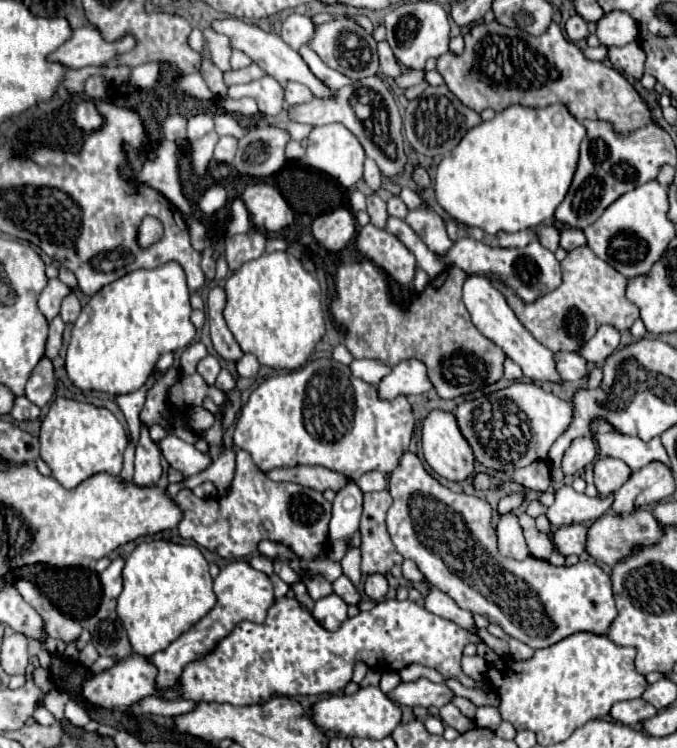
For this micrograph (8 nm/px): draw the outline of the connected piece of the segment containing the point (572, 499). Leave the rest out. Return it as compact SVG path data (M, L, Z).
M565 485L557 489L555 503L547 509L547 517L555 527L573 525L573 523L591 523L603 517L611 505L613 505L613 495L589 497Z

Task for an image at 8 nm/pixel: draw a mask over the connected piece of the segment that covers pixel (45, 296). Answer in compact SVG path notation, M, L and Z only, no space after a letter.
M49 279L47 287L43 289L43 293L39 295L39 311L45 315L47 321L51 321L57 313L59 313L59 307L61 307L61 299L65 295L69 295L69 287L63 285L59 279Z

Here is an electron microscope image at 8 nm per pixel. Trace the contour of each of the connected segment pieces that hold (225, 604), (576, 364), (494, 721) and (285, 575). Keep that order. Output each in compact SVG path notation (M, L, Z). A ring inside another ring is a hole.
M231 561L227 563L221 573L215 579L213 591L217 595L217 605L199 621L195 623L187 633L183 633L179 639L175 639L167 649L155 653L149 657L149 661L157 667L157 687L167 689L175 687L179 681L179 675L183 667L201 655L209 653L217 641L221 641L239 621L251 621L251 623L261 623L265 621L267 609L273 605L273 585L269 577L257 569L253 569L247 561Z
M555 353L557 373L563 381L577 381L587 375L587 361L577 353Z
M477 707L475 723L477 723L477 727L485 727L485 729L495 731L499 727L499 723L501 723L501 715L493 707Z
M275 561L275 573L277 573L287 585L299 581L299 573L295 573L289 565L285 565L285 563L281 563L281 561Z

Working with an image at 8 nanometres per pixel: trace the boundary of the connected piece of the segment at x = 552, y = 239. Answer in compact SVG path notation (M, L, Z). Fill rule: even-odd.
M541 223L537 227L537 241L549 251L555 251L559 247L559 231L551 223Z

